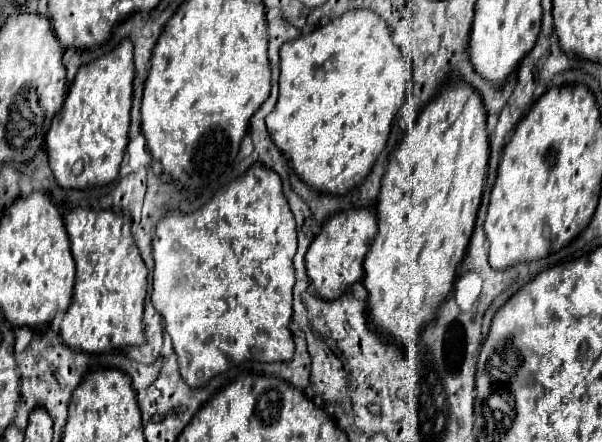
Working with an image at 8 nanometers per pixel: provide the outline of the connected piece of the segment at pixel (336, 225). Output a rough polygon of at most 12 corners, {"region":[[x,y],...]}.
{"region":[[368,208],[334,214],[306,252],[322,300],[364,276],[376,236]]}

